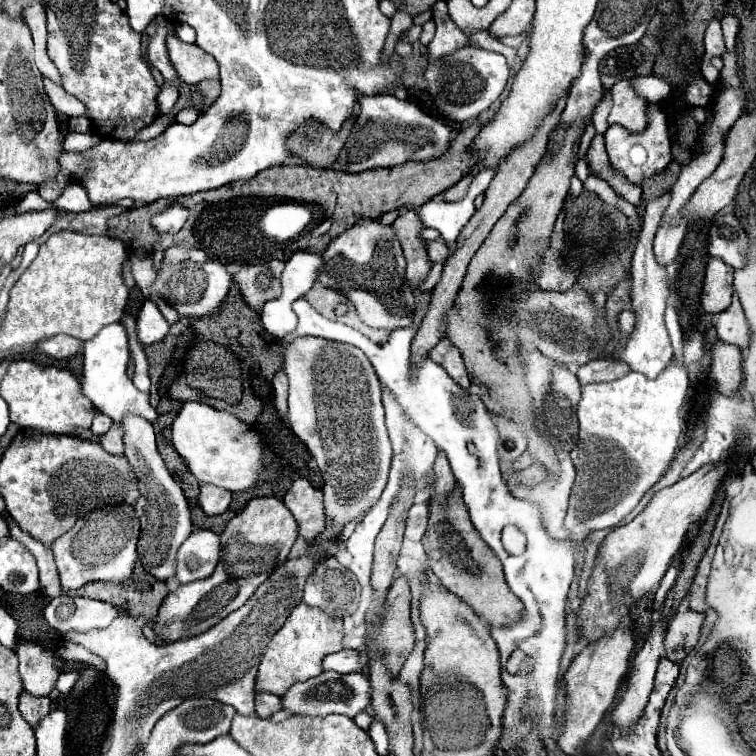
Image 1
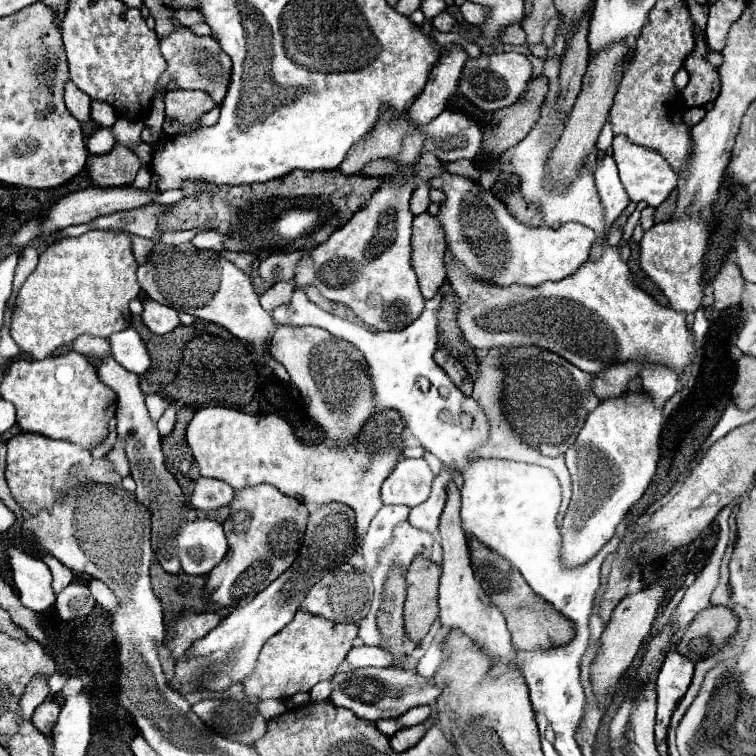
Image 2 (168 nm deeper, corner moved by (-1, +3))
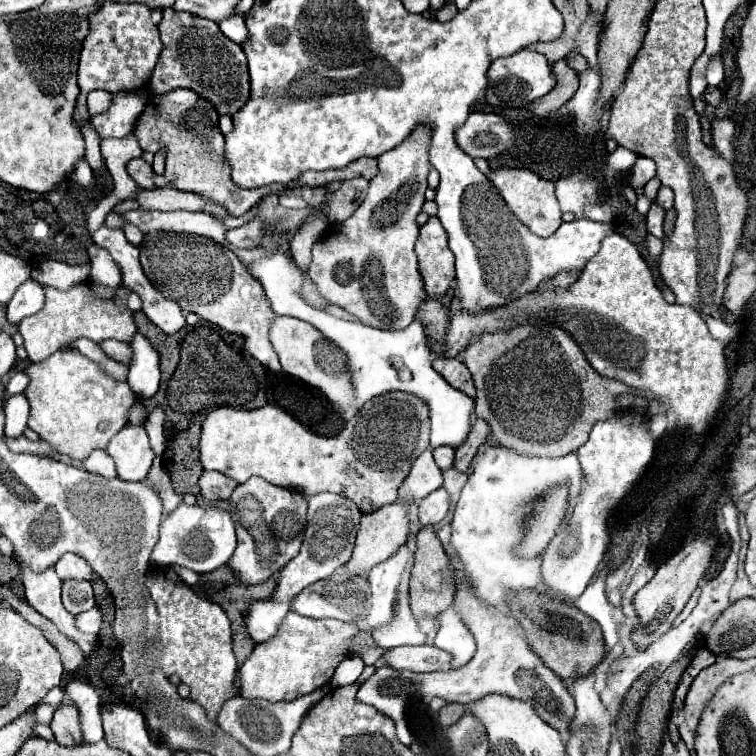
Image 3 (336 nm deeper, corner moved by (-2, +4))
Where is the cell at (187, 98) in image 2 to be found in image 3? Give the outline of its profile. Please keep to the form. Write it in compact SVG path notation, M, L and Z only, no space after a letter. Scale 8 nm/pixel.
M176 89L164 95L154 95L136 125L136 139L144 151L156 153L166 149L166 171L164 177L184 191L192 191L212 199L214 203L224 203L234 217L244 215L252 205L270 195L272 189L242 189L238 187L230 173L230 163L224 155L224 135L218 129L218 113L204 97L192 89Z

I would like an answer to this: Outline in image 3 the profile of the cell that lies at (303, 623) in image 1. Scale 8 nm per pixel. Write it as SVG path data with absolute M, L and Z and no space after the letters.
M290 611L278 633L256 645L246 663L238 669L240 695L246 699L288 701L330 683L340 661L348 657L348 639L358 633L356 623L338 619L310 619Z

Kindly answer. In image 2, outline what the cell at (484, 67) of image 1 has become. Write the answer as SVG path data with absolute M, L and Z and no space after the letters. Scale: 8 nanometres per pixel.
M493 52L481 54L477 58L467 58L461 72L461 82L465 82L465 94L469 94L469 100L485 112L493 112L513 104L525 92L529 78L531 62L517 52Z

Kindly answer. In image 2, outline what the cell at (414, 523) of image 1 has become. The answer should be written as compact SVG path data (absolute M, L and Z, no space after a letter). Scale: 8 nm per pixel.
M443 468L439 472L439 476L433 480L431 496L425 502L421 502L419 506L411 508L411 512L409 512L411 526L425 530L425 532L437 532L439 516L445 506L445 486L449 480L453 480L453 476L455 476L455 472L451 468Z

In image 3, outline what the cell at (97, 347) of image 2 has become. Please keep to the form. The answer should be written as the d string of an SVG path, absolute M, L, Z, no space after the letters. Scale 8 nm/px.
M110 339L110 341L104 341L100 347L110 359L114 359L118 363L124 363L124 365L130 365L130 361L132 361L132 347L128 343L120 343L120 341L112 341Z

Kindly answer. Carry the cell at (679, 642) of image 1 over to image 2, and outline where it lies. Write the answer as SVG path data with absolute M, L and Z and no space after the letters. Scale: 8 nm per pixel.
M711 606L701 610L685 632L679 636L675 650L689 658L701 660L721 650L721 646L731 638L737 628L737 618L725 606Z

